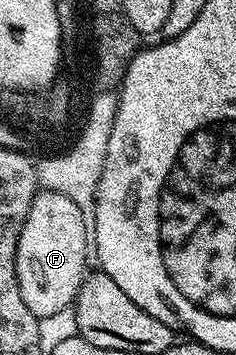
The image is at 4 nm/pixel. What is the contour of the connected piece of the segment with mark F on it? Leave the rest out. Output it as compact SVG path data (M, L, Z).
M41 190L32 198L30 213L22 225L16 246L18 289L22 289L22 301L26 301L26 309L30 309L30 313L34 313L41 321L47 321L51 315L62 314L67 307L69 310L75 304L76 294L84 280L88 255L90 259L90 228L83 223L81 210L62 193Z

